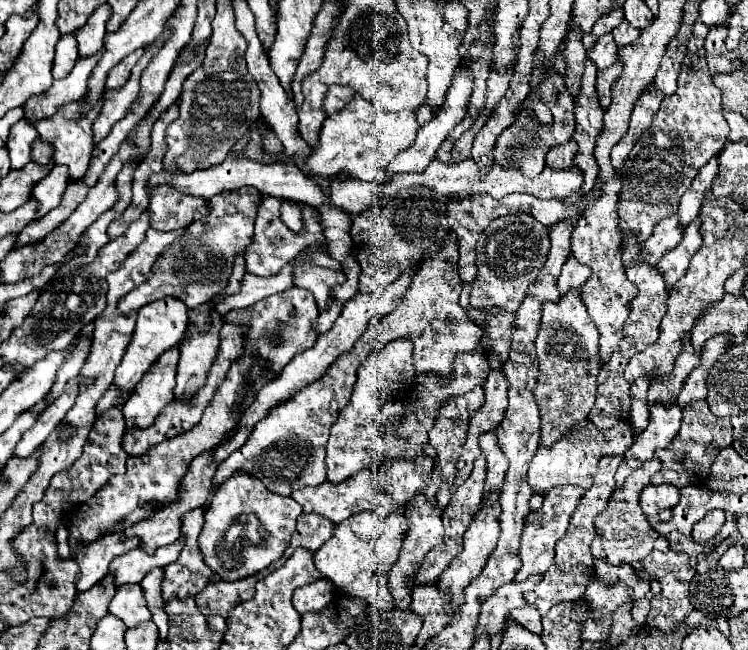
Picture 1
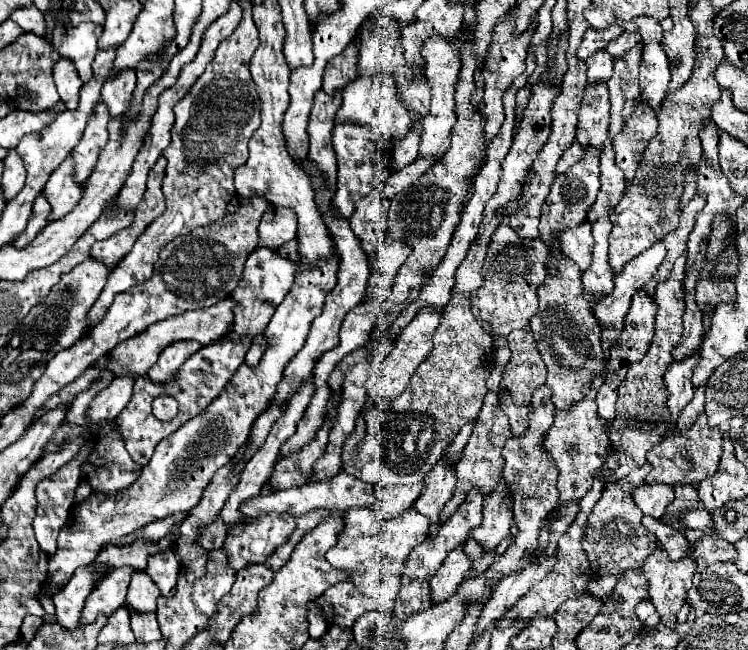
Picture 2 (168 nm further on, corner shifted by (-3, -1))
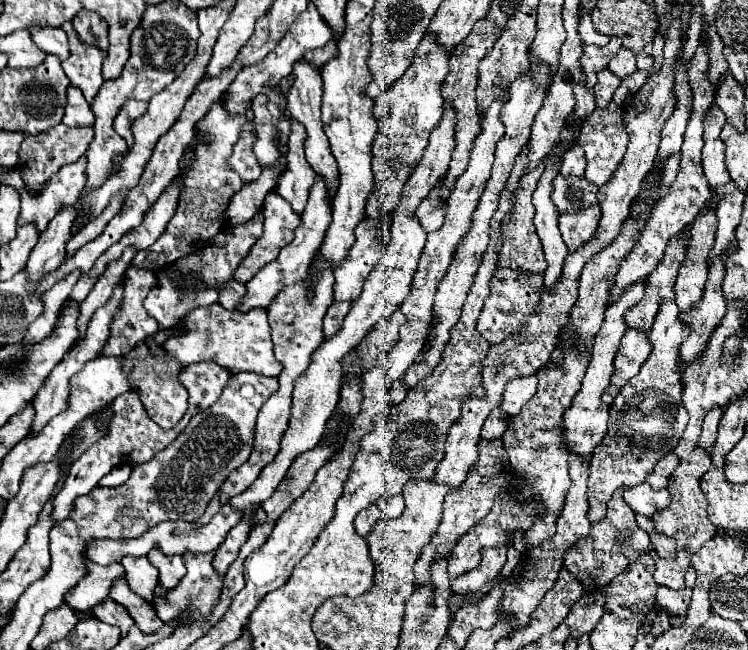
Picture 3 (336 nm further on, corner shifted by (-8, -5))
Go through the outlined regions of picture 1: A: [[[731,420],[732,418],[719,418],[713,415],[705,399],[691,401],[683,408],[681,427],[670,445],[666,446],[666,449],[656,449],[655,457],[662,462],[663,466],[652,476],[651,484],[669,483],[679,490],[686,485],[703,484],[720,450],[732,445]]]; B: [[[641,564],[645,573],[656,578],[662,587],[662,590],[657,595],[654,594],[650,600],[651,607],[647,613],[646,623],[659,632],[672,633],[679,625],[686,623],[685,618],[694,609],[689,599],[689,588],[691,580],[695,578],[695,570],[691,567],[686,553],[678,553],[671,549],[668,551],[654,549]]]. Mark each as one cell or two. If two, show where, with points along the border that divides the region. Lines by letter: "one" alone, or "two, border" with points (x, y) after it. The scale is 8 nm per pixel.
A: one
B: one

